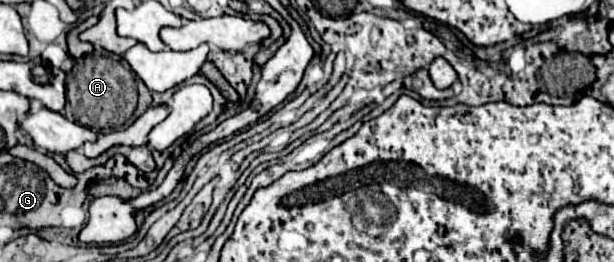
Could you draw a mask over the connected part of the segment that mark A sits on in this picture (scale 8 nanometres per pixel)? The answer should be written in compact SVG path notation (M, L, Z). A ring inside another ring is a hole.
M96 53L84 59L78 59L78 63L74 65L66 81L66 97L72 105L72 110L67 103L64 108L65 116L71 121L76 119L80 125L90 127L94 131L122 129L126 121L132 117L132 113L134 117L140 117L152 105L152 93L142 83L142 79L138 79L138 91L136 91L136 75L134 75L134 91L132 91L132 69L126 59L104 57ZM136 101L138 101L138 107L136 107Z

